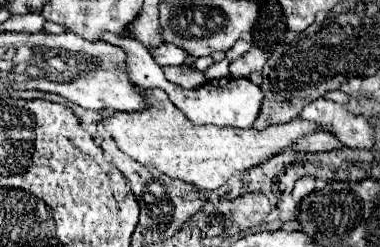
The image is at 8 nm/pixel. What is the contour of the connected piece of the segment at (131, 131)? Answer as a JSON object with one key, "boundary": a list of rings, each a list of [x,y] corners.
{"boundary":[[[137,88],[143,96],[147,106],[143,110],[137,112],[115,112],[113,116],[103,118],[103,124],[107,128],[107,132],[111,134],[111,138],[117,142],[119,150],[123,150],[127,156],[131,156],[135,162],[139,162],[141,166],[147,168],[155,168],[161,174],[169,176],[169,178],[177,178],[183,180],[187,184],[195,184],[197,188],[211,188],[217,190],[221,188],[235,172],[241,170],[249,170],[253,166],[259,166],[261,162],[269,160],[273,154],[277,154],[279,150],[287,148],[289,144],[293,144],[299,136],[305,136],[309,132],[315,132],[315,124],[303,124],[303,120],[295,118],[287,124],[275,124],[269,126],[265,130],[253,130],[253,128],[245,128],[245,130],[235,130],[235,128],[215,128],[215,126],[195,126],[191,124],[183,112],[179,112],[179,108],[175,108],[175,104],[171,104],[169,96],[165,94],[165,90],[161,88]]]}

